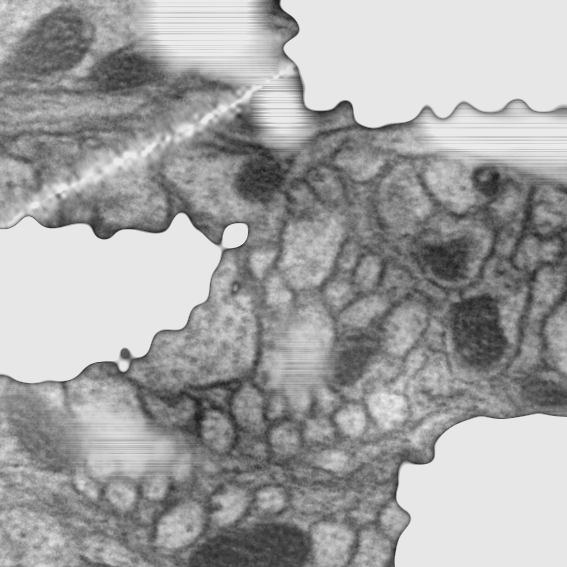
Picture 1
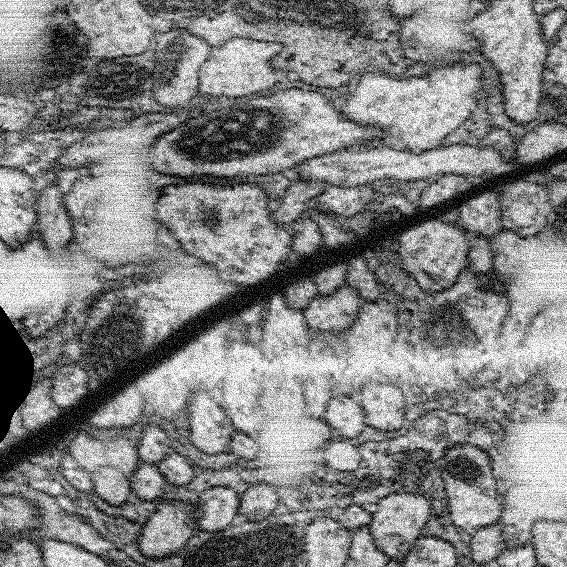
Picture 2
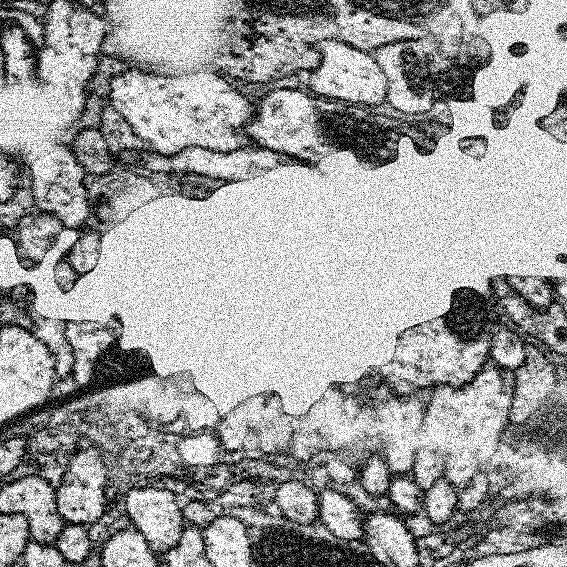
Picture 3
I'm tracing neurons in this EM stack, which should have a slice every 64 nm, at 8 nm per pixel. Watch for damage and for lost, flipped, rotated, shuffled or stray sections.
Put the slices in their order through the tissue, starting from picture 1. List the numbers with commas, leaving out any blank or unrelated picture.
1, 2, 3

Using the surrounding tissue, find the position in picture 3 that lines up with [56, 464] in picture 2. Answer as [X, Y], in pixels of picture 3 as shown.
[491, 478]

